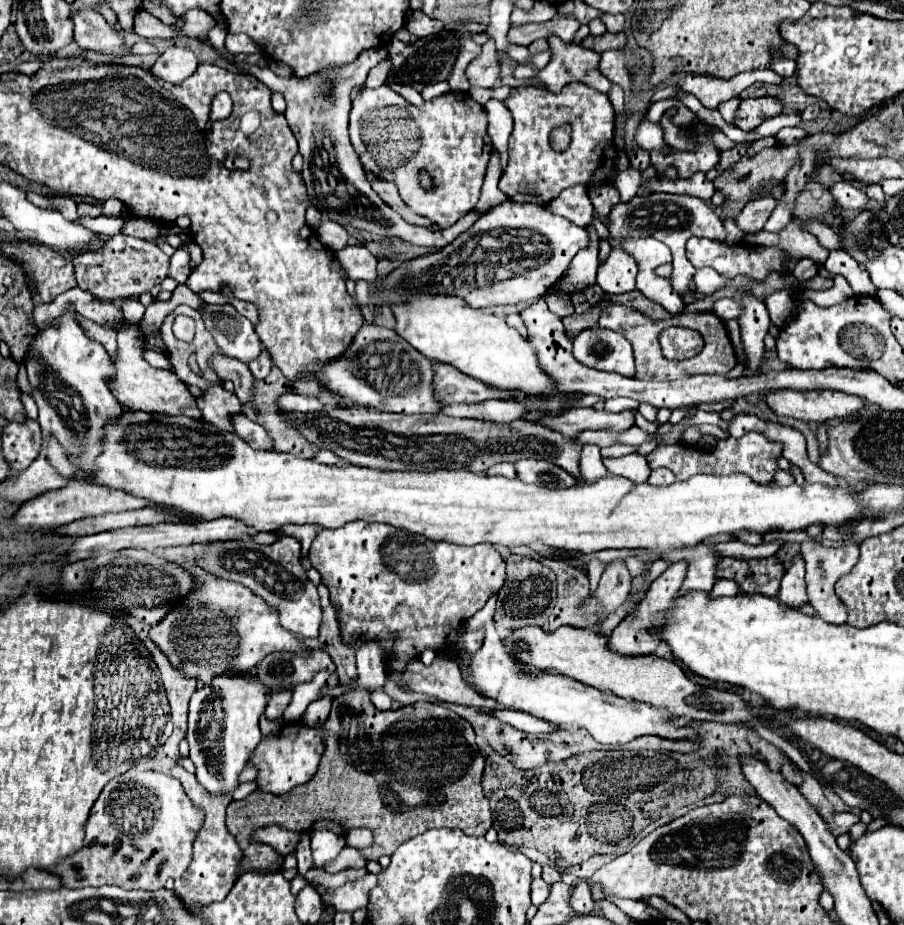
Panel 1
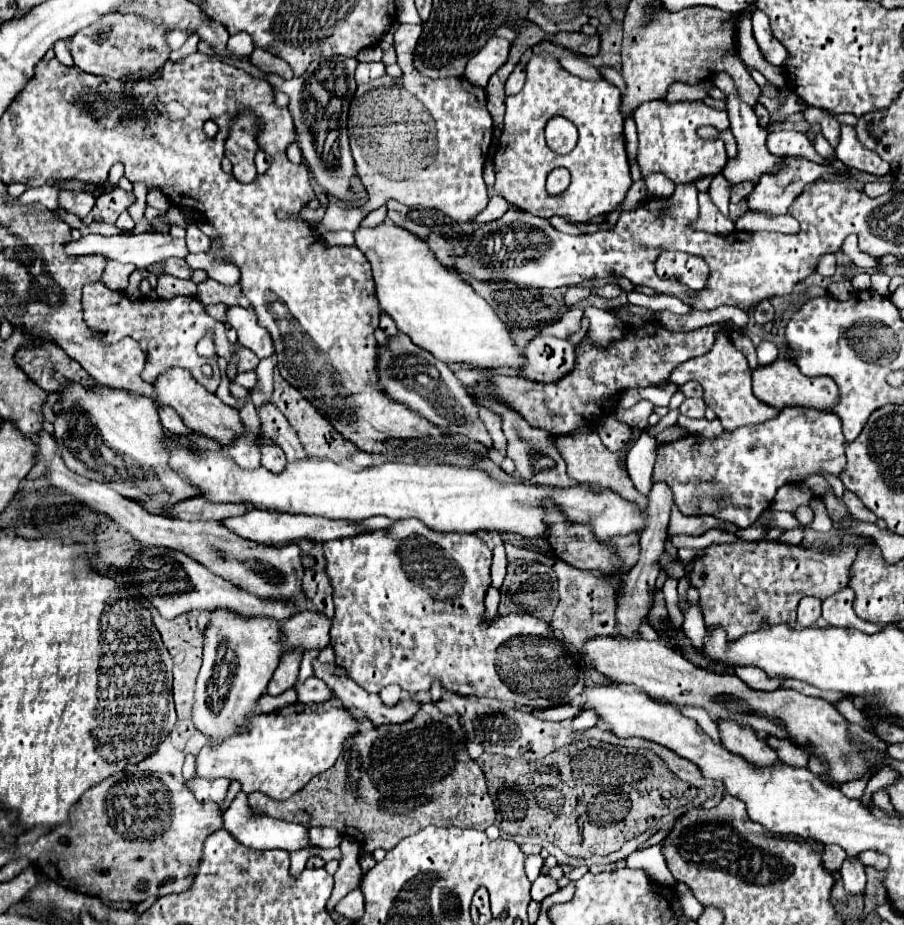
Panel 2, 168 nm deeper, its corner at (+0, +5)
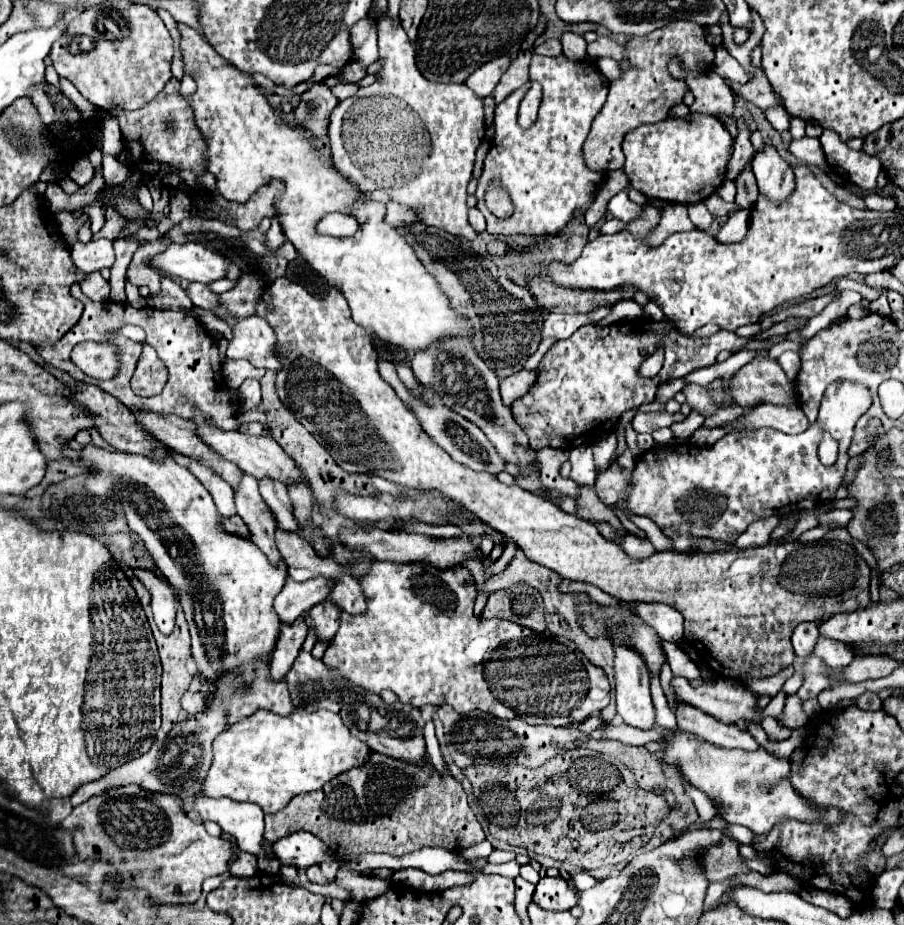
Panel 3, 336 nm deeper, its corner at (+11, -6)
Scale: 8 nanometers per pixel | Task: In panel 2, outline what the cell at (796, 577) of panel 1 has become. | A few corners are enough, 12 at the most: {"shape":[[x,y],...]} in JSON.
{"shape":[[803,597],[797,615],[799,627],[815,627],[821,601]]}

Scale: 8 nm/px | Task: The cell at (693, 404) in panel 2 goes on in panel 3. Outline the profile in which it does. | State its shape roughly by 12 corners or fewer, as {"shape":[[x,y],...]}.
{"shape":[[638,412],[632,418],[634,432],[654,432],[656,428],[682,422],[676,412]]}

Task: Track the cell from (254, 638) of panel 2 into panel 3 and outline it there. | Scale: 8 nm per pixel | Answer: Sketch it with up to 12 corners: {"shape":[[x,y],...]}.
{"shape":[[90,442],[90,494],[180,592],[206,684],[268,660],[288,578],[164,446]]}

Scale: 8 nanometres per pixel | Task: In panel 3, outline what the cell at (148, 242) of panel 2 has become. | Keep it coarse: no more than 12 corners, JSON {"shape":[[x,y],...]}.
{"shape":[[172,242],[148,266],[172,278],[208,284],[228,260],[200,244]]}

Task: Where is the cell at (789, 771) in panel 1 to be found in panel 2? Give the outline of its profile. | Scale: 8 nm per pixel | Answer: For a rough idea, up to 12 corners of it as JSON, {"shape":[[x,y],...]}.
{"shape":[[767,737],[779,759],[807,767],[807,753],[789,739]]}

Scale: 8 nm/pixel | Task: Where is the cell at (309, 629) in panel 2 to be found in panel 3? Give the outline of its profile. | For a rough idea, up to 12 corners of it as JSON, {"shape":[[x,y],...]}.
{"shape":[[324,600],[310,610],[316,640],[332,640],[340,608]]}

